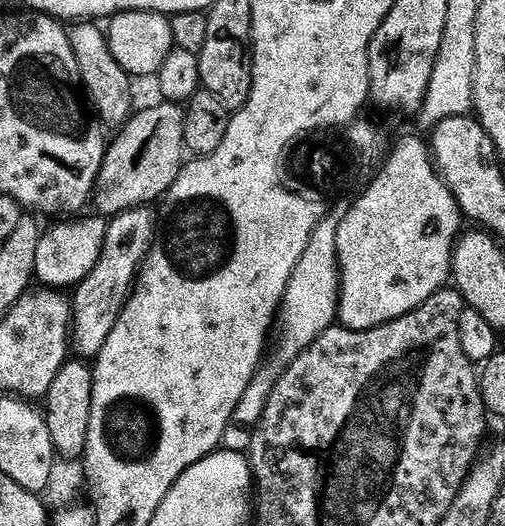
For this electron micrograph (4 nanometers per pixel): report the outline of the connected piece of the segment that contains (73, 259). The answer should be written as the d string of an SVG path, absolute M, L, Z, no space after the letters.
M98 214L85 217L56 223L59 225L47 231L33 248L32 273L43 283L40 285L53 290L63 290L65 286L73 288L92 272L104 246L108 221Z

